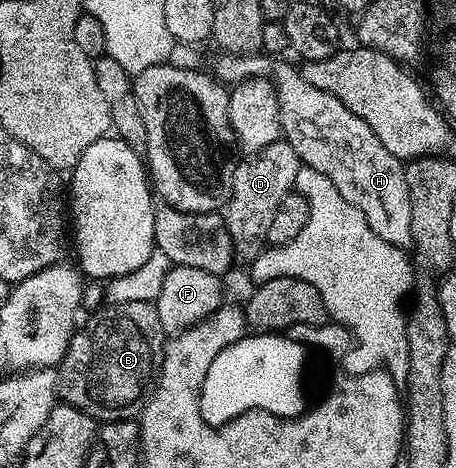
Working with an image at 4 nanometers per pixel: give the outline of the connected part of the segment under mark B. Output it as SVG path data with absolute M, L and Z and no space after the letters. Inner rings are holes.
M118 302L98 310L86 322L86 327L75 329L70 346L57 367L57 397L65 405L76 408L93 418L95 423L115 422L125 418L134 420L146 407L146 400L152 393L156 375L160 369L160 359L168 335L160 324L157 305L150 302Z

